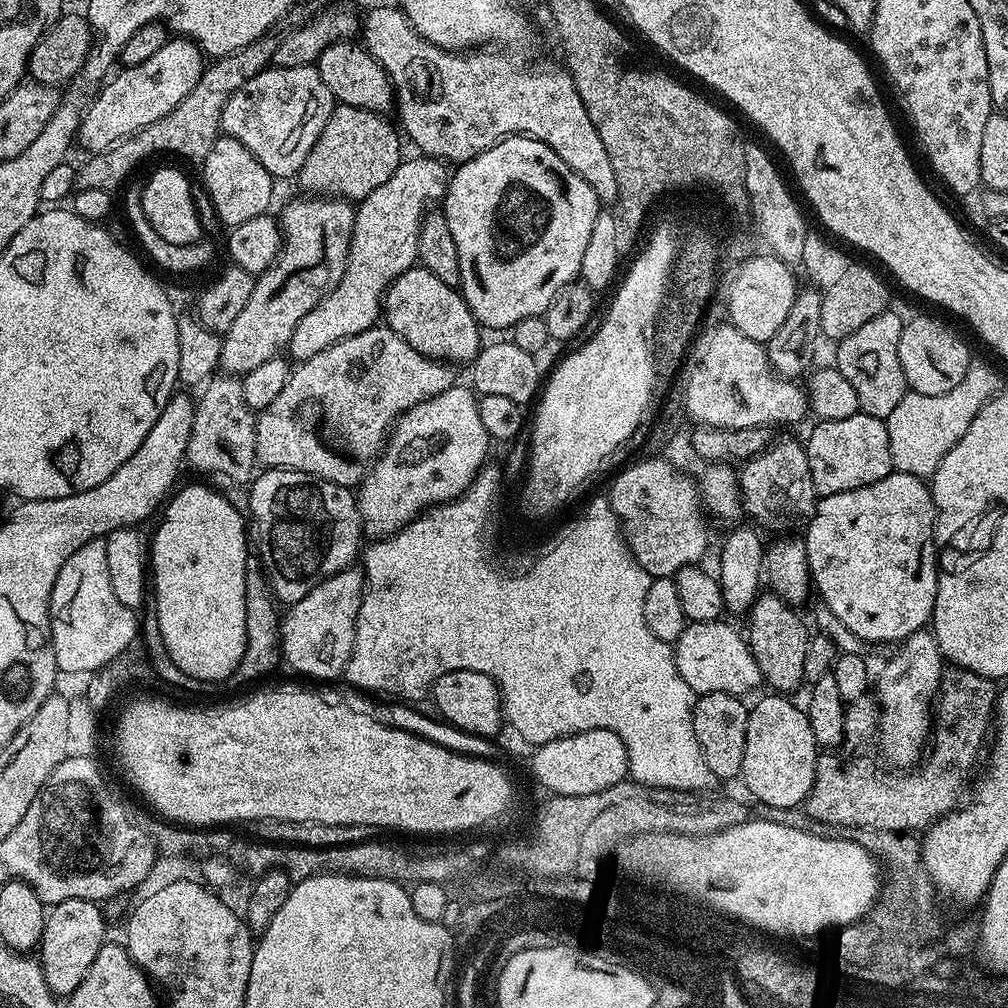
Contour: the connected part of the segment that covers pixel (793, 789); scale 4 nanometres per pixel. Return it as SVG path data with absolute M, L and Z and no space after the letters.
M768 694L755 705L751 705L746 726L746 754L744 755L744 771L742 781L757 796L760 804L795 808L803 805L808 799L812 784L816 780L816 758L818 745L814 738L814 730L810 730L808 713L803 707L791 704L784 694Z

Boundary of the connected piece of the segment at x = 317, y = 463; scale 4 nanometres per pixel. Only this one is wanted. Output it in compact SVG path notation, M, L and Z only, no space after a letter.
M387 326L362 330L362 334L340 340L322 350L322 354L299 361L295 367L291 369L286 386L282 386L282 394L278 394L278 398L257 415L257 461L268 468L296 468L350 489L355 489L364 479L366 469L381 451L382 441L389 435L397 417L418 402L442 394L454 384L452 372L448 369L451 367L445 361L423 356L406 343L400 333Z

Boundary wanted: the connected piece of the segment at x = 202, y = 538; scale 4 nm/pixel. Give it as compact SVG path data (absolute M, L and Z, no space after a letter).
M200 484L177 491L167 501L156 537L150 540L154 592L156 588L154 615L170 658L189 678L224 680L235 673L246 650L246 562L250 559L250 537L245 513L241 509L239 512L223 491Z

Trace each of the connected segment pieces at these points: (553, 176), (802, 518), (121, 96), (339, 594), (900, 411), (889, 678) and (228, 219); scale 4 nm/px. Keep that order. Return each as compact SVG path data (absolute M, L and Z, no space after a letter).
M508 136L500 140L494 147L486 149L473 160L467 160L459 165L451 173L448 187L444 190L442 211L446 222L450 222L450 234L454 234L454 246L458 246L458 266L460 267L459 293L468 304L468 309L474 314L477 324L488 328L504 328L510 330L524 318L544 316L548 307L552 305L552 299L568 284L573 283L580 276L582 266L582 254L586 254L586 246L590 242L590 230L594 230L594 222L602 211L600 199L590 190L590 186L550 146L546 146L541 140L535 140L529 136Z
M779 440L756 453L751 460L743 461L738 472L740 500L746 505L747 512L749 508L749 518L757 520L752 522L761 529L769 528L776 532L774 534L787 533L787 528L795 524L803 525L816 511L818 499L814 478L810 478L810 462L805 445L796 440Z
M170 38L164 43L162 50L146 58L146 62L133 68L121 67L120 73L116 77L113 75L99 89L101 92L93 98L92 105L83 113L78 144L88 154L104 152L120 140L150 126L152 122L157 122L164 115L170 114L194 90L205 67L204 53L194 40L187 38Z
M359 567L343 568L322 580L306 598L291 605L280 621L283 659L296 672L316 680L332 680L343 673L354 646L356 619L362 606L366 576Z
M974 362L966 370L966 378L962 378L962 382L958 382L958 386L946 394L927 396L911 390L905 392L902 402L890 410L886 421L893 469L930 478L958 438L970 430L970 422L974 422L982 406L1000 391L999 374L988 364Z
M921 630L914 633L912 636L909 636L907 640L903 641L899 645L900 653L897 654L896 657L893 658L892 661L889 662L888 665L885 666L884 669L880 672L880 677L875 677L874 680L874 696L878 701L878 736L880 732L880 752L885 756L886 759L889 760L891 767L896 770L908 770L913 766L919 765L921 763L922 757L926 752L926 745L930 740L930 733L934 728L934 719L932 720L932 699L936 696L936 691L940 688L940 664L943 665L945 663L945 659L943 654L940 652L940 647L938 646L938 642L936 641L935 636L932 635L931 631Z
M220 134L210 152L202 161L204 167L204 188L212 199L212 208L216 216L231 230L242 226L242 222L250 222L250 218L258 218L269 211L272 204L272 184L274 177L258 162L242 144L232 136Z

